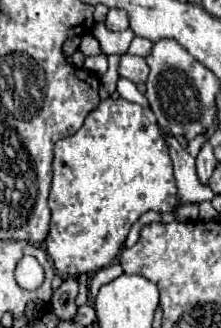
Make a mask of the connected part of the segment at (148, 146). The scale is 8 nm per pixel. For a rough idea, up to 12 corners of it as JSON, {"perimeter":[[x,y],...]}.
{"perimeter":[[102,99],[54,145],[46,251],[108,267],[146,211],[176,209],[148,107]]}

